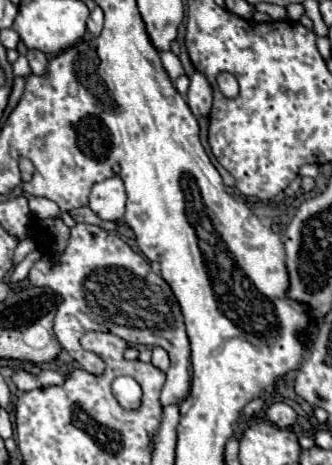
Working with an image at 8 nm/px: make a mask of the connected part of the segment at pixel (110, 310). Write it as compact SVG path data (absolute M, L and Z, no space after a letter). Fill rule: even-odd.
M77 224L71 228L71 240L57 266L51 266L49 258L33 264L29 272L29 282L33 286L49 286L63 296L55 316L55 336L61 346L77 360L79 366L89 374L101 376L105 370L103 360L95 354L83 350L79 338L85 332L109 332L123 338L127 344L159 346L167 350L170 367L161 390L162 406L181 404L191 388L190 343L185 334L183 314L175 294L169 284L155 272L145 256L137 254L129 244L125 244L115 234L91 224Z

